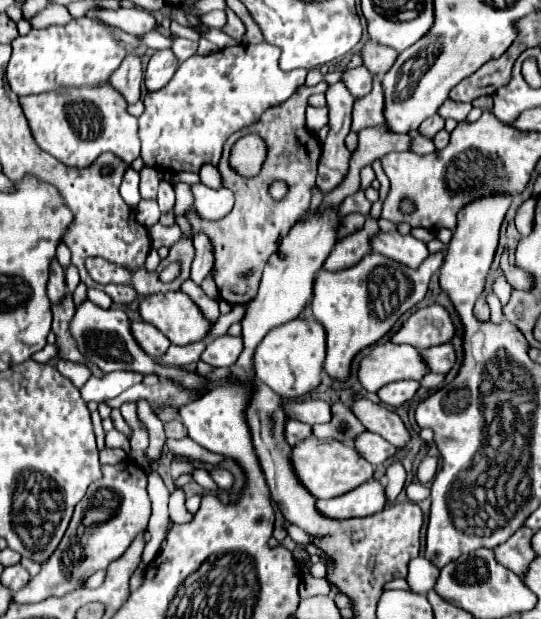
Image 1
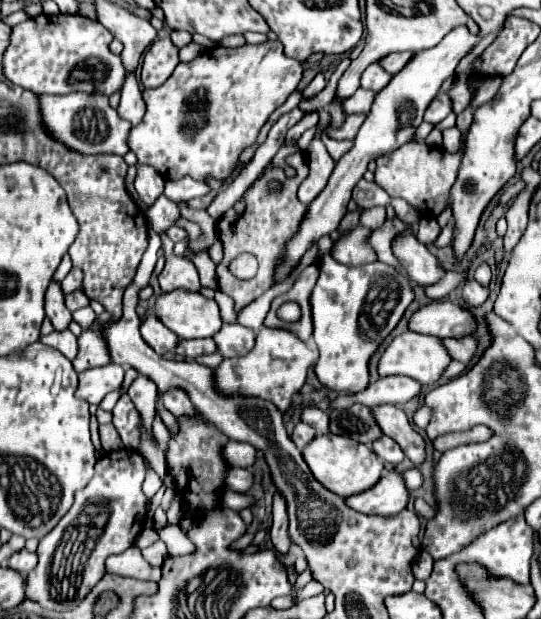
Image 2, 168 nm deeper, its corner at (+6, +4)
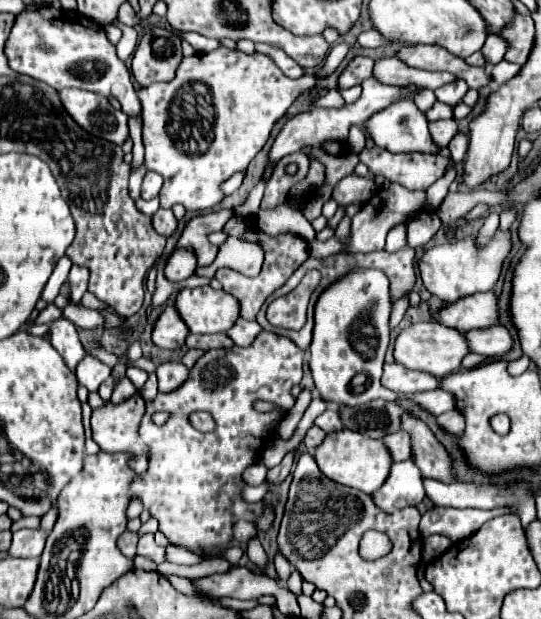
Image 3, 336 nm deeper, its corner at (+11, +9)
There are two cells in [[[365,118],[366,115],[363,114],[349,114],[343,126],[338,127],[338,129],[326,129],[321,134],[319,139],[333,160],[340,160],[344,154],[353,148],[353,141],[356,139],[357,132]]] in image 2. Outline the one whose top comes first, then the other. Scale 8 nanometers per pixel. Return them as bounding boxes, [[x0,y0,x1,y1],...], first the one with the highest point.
[[325,114,366,141],[319,133,353,161]]

